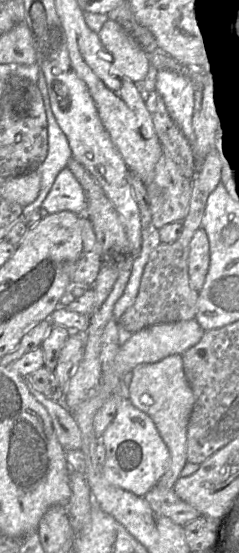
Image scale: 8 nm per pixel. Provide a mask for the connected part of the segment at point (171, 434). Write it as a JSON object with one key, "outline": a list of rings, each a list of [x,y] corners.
{"outline":[[[174,354],[155,363],[139,364],[131,373],[128,397],[136,408],[151,417],[170,452],[169,467],[156,486],[173,488],[187,463],[187,428],[194,405],[194,395],[184,373],[182,356]]]}

